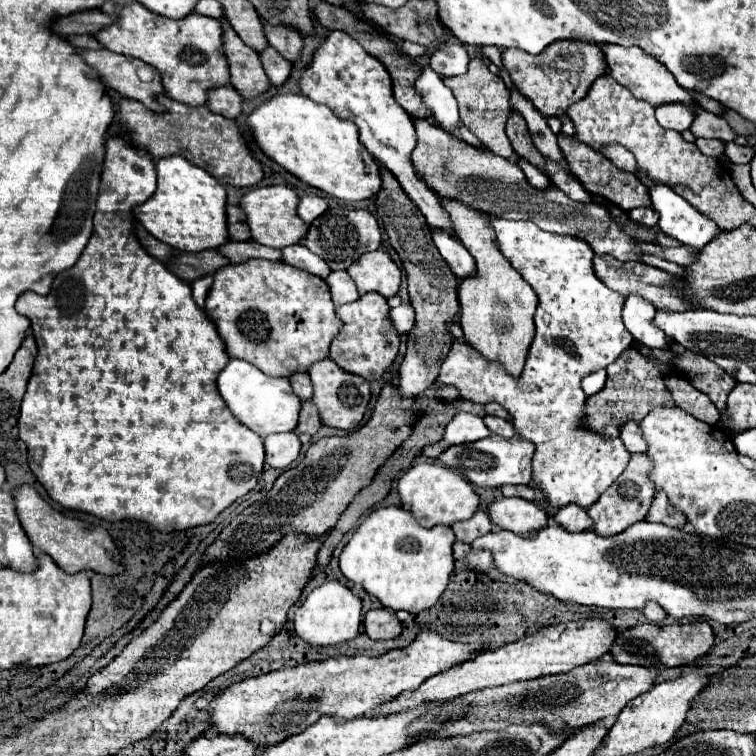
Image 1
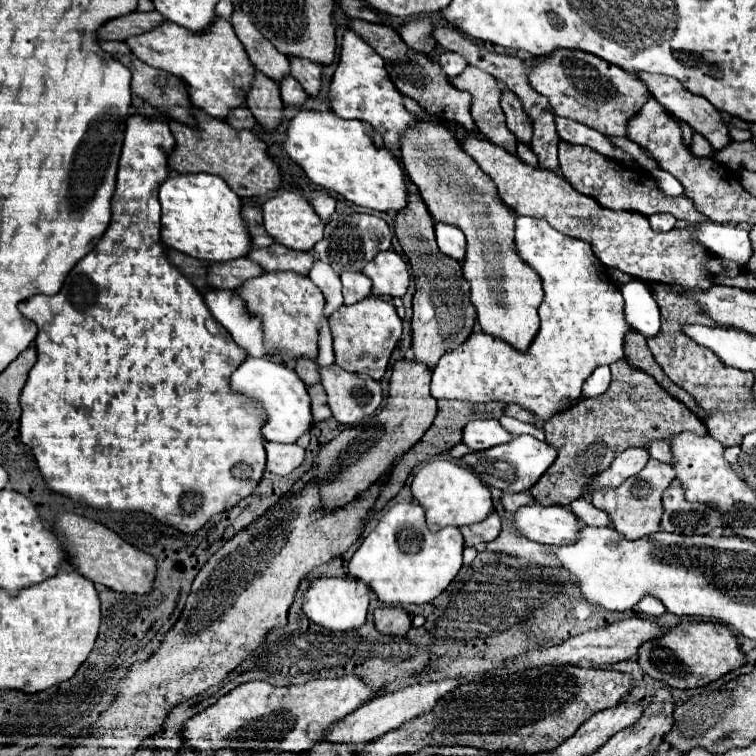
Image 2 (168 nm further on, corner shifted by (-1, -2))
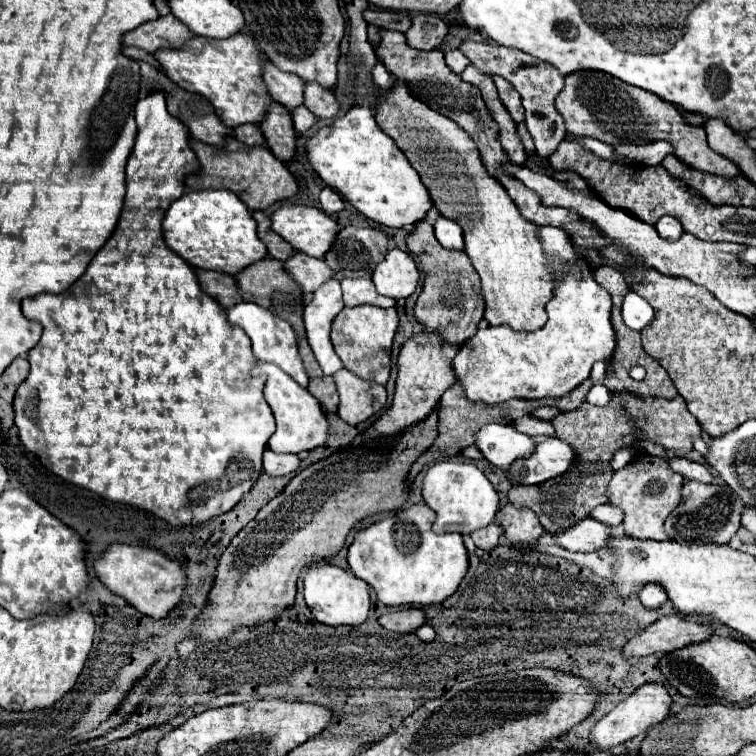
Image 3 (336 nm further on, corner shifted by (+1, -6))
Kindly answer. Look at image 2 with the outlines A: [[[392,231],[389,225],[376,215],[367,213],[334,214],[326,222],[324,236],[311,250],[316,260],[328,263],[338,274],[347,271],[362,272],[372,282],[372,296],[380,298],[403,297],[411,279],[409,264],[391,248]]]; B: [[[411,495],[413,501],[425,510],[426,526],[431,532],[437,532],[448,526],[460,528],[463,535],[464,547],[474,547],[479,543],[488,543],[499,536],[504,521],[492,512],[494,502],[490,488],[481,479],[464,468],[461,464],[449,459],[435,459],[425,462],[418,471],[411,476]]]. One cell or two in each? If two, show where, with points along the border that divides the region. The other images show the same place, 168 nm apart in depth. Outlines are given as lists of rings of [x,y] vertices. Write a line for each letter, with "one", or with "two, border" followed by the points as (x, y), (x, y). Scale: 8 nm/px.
A: two, border (390, 248), (377, 252), (364, 265), (361, 269), (362, 271)
B: two, border (492, 512), (477, 522), (464, 524), (459, 527)

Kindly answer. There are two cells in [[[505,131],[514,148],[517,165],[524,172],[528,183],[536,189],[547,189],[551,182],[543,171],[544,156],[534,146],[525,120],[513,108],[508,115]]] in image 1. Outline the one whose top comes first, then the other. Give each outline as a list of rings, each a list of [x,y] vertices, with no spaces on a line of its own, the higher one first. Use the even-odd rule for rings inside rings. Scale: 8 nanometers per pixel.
[[[513,108],[508,115],[505,131],[512,148],[514,148],[515,157],[524,158],[536,168],[543,170],[545,166],[544,156],[534,146],[525,120]]]
[[[516,158],[517,165],[524,172],[524,176],[536,189],[547,189],[551,185],[550,178],[547,177],[545,171],[540,170],[533,166],[529,161],[524,158]]]

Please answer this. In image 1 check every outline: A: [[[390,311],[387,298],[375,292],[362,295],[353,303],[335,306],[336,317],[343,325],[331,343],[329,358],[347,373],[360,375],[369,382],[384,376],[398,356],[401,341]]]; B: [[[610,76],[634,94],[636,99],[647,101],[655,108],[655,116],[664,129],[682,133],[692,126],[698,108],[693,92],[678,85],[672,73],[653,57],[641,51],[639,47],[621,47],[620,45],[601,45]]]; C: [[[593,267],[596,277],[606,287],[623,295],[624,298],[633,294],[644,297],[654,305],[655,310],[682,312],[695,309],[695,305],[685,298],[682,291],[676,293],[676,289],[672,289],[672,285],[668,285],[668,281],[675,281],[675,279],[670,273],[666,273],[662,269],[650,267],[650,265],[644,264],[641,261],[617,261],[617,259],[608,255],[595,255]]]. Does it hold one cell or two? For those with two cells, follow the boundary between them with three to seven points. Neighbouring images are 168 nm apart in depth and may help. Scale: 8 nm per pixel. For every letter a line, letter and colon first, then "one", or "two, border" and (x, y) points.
A: one
B: two, border (655, 108), (665, 103), (683, 103), (695, 112)
C: one

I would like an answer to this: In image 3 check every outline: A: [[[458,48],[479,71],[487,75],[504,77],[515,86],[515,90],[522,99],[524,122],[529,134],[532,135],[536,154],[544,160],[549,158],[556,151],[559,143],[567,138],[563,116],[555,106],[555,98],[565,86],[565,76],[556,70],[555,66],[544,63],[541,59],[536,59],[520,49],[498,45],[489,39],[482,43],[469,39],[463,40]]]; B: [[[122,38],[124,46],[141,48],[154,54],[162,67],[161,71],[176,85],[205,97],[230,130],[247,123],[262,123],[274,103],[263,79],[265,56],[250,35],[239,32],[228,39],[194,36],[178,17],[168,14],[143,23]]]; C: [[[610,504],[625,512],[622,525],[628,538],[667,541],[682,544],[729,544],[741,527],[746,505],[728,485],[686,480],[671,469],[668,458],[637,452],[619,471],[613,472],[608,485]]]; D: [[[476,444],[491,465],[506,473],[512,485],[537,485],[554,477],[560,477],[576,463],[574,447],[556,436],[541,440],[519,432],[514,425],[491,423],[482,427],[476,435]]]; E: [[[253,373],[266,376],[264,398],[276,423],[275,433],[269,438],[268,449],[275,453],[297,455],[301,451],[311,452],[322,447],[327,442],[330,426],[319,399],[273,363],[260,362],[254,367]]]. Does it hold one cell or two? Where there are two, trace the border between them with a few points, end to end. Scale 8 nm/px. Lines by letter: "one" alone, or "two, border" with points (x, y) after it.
A: one
B: two, border (194, 36), (180, 47), (163, 48), (153, 53)
C: two, border (685, 479), (681, 487), (681, 498), (678, 504), (664, 520), (663, 528), (670, 539)
D: two, border (539, 440), (529, 457), (518, 459), (506, 472)
E: one

